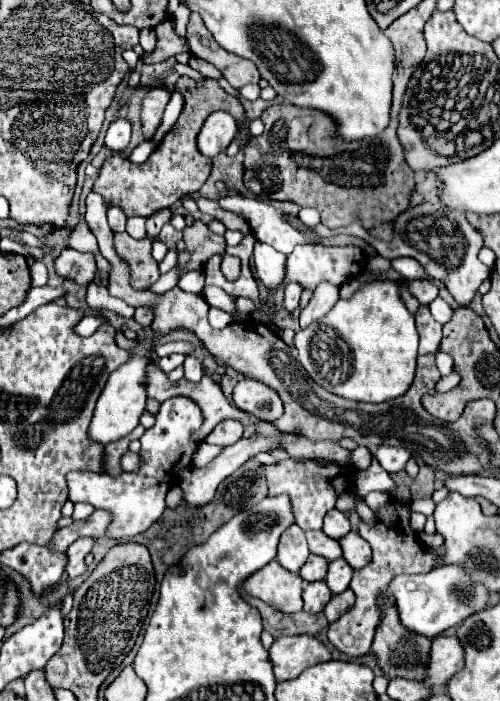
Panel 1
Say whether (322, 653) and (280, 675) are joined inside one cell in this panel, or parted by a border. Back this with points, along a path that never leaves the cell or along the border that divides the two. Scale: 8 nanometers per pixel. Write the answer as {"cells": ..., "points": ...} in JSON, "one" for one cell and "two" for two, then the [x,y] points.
{"cells":"one","points":[[295,656]]}

